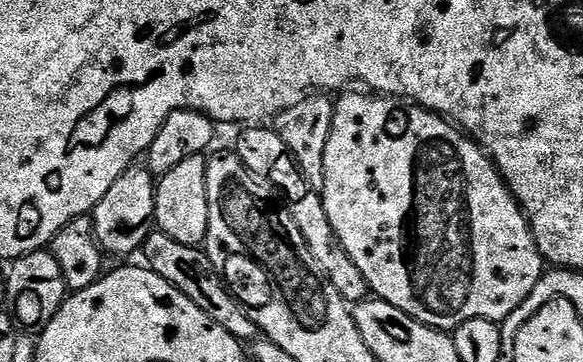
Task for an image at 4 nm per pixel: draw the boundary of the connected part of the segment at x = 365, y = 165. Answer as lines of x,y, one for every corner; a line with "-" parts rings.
351,92
340,93
335,102
329,144
325,144
321,193
329,224
345,252
349,252
353,264
361,268
361,276
365,276
371,294
376,299
393,304
393,308
401,308
401,312
413,316
418,322
424,322
426,326
444,332
454,331
455,327
465,320
474,318
502,323
503,319
509,316
509,312
513,312
513,308
517,308
517,304
521,304
521,300
525,300
525,296
533,292
533,284
537,284
537,280
545,272
545,259
535,242
531,223
527,221
526,214
511,193
511,187
503,179
491,155
454,122
433,110
426,110
424,106
378,92
347,93

